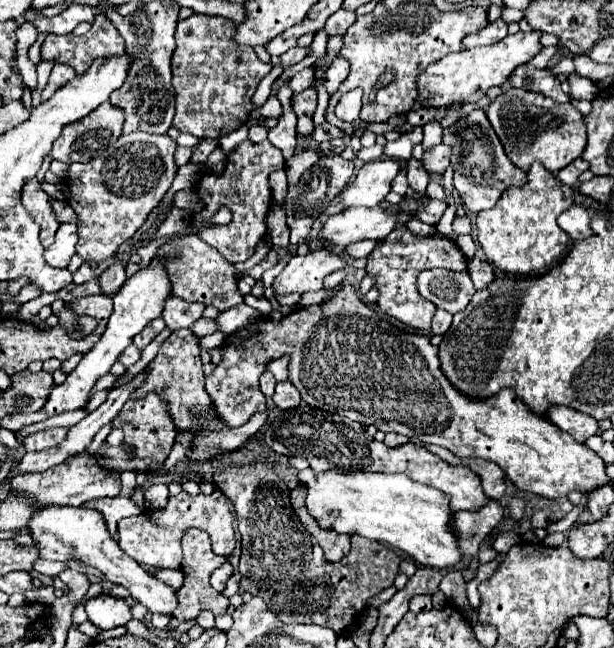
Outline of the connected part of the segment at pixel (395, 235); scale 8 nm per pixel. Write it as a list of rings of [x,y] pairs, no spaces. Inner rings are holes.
[[[397,226],[387,238],[377,240],[377,246],[367,256],[367,266],[365,266],[367,276],[375,278],[375,288],[379,290],[377,306],[385,314],[397,318],[399,322],[427,332],[437,306],[419,294],[417,276],[429,268],[449,268],[453,272],[467,274],[467,258],[453,240],[437,234],[415,236],[407,230],[407,226]]]

